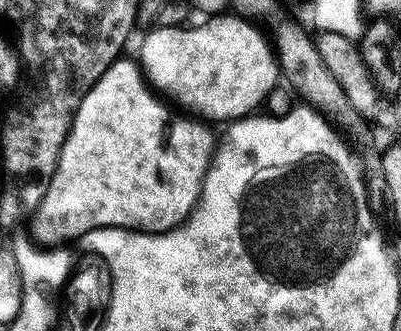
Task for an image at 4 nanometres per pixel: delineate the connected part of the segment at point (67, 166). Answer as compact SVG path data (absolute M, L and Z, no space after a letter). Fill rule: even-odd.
M120 58L111 64L75 115L51 185L29 220L30 238L39 246L63 246L66 240L78 241L86 232L98 228L126 228L148 234L169 232L180 227L199 203L217 136L207 129L210 127L206 123L195 118L175 120L171 124L168 105L149 87L140 65L134 59L127 59Z

